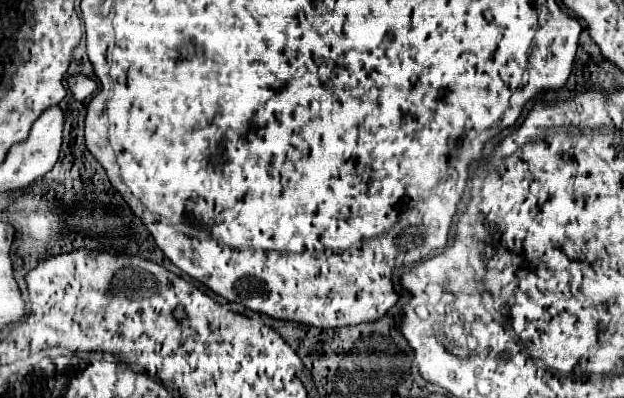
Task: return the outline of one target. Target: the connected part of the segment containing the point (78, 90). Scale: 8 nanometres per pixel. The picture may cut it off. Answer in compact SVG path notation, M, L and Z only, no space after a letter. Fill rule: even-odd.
M74 75L74 77L68 77L68 87L70 87L70 91L72 91L76 101L84 101L96 91L98 85L96 85L96 81L92 77Z

